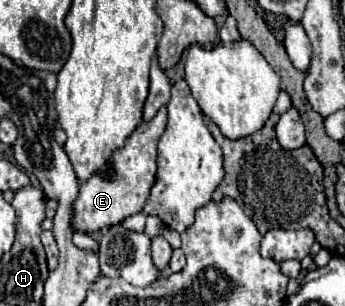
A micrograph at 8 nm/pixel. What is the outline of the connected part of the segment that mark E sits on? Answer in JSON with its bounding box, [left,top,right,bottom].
[74,106,168,232]

